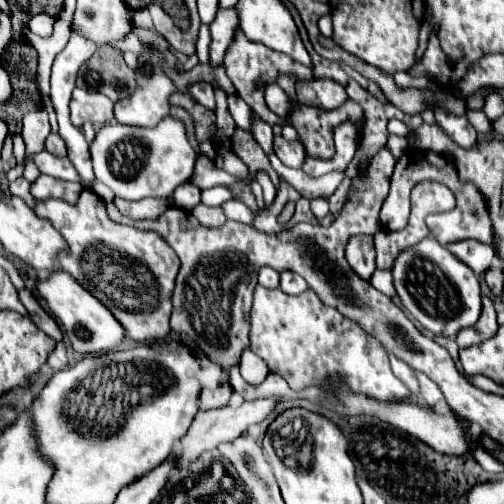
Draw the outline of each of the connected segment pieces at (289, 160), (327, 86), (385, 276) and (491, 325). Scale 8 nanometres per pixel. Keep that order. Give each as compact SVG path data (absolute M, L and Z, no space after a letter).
M274 137L274 153L286 167L294 167L294 169L302 169L306 159L306 151L302 143L300 141L290 143L284 137Z
M310 79L296 83L296 97L300 105L332 111L346 103L348 93L340 83L332 79Z
M376 269L370 283L382 291L388 297L396 297L396 289L394 289L394 281L392 281L392 271L390 269Z
M484 297L482 299L482 315L480 315L478 323L462 329L456 335L456 343L460 349L466 349L466 347L472 347L472 345L478 345L478 343L490 339L496 331L498 331L498 323L496 323L494 303L488 297Z

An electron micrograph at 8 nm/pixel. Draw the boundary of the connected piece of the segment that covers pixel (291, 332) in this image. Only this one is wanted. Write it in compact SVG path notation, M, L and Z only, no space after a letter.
M256 285L250 311L250 349L266 361L270 373L282 375L294 391L324 385L328 375L338 375L350 391L376 401L410 395L408 387L394 377L386 349L336 309L322 305L312 289L300 295L286 295L280 289Z

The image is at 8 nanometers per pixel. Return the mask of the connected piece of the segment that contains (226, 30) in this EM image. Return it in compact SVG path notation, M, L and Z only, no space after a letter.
M236 7L232 9L220 9L216 19L210 25L212 31L212 43L210 43L210 63L220 65L224 59L224 53L228 45L234 41L236 33L240 29L240 19Z

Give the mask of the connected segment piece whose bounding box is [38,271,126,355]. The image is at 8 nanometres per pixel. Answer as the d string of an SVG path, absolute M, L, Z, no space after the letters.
M66 271L50 273L46 279L38 281L38 291L48 301L54 317L64 325L66 337L72 343L74 351L86 353L86 355L114 351L126 337L126 329L110 313L110 309L102 301L98 301L92 293L88 293L82 285L78 285L78 281L74 281L74 277L70 277L70 273L66 273Z

